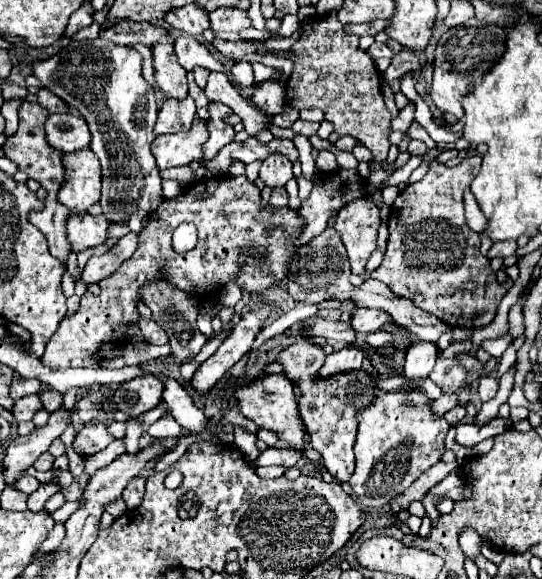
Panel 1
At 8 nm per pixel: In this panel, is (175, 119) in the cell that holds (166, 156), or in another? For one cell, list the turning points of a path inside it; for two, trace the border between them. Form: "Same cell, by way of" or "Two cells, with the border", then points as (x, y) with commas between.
Two cells, with the border (156, 136), (159, 136), (160, 134), (175, 134), (190, 131), (192, 124), (194, 124), (194, 120), (197, 118)

